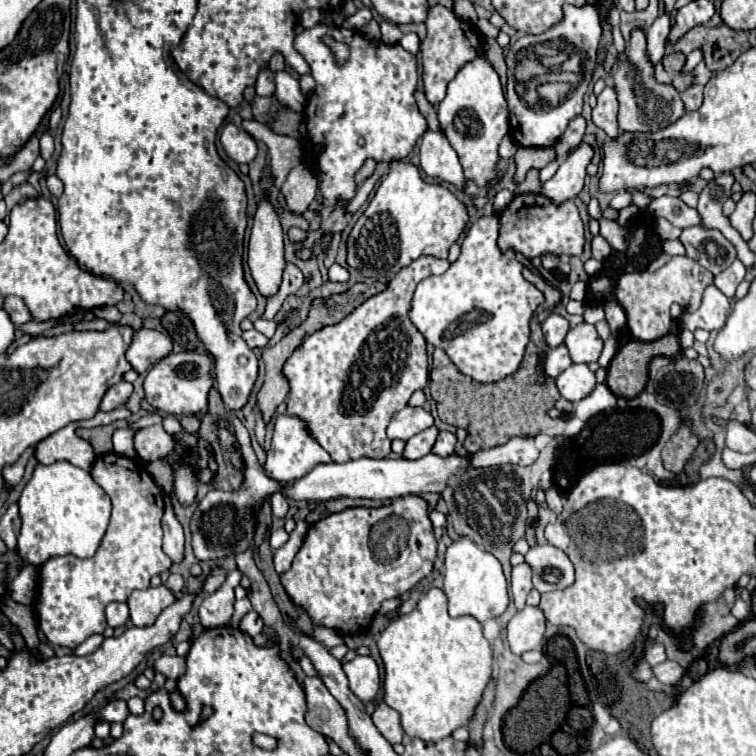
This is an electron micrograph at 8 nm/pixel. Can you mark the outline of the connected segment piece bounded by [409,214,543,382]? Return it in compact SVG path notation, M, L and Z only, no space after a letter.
M493 214L493 216L481 216L479 220L475 220L471 224L471 228L467 230L465 240L461 242L461 254L459 254L459 258L449 266L449 270L445 274L441 274L441 276L429 276L429 278L425 278L425 280L421 280L417 284L417 290L415 290L413 300L411 300L411 312L409 312L411 322L425 336L427 344L433 344L435 348L443 348L445 354L451 358L451 362L457 366L457 370L461 374L477 380L477 382L499 382L499 380L507 378L509 374L513 374L519 368L519 364L523 360L523 354L525 354L525 346L529 342L529 320L531 320L535 308L543 302L543 294L531 282L527 282L523 278L523 274L521 274L523 264L515 258L515 252L513 250L501 250L499 244L497 244L497 240L499 240L499 216L497 214Z

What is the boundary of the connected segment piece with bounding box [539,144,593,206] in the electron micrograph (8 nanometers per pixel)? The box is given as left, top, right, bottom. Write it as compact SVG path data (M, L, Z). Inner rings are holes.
M581 144L575 148L565 162L557 168L555 176L541 186L541 196L549 198L555 206L573 200L583 190L583 180L587 176L585 168L593 158L593 148L587 144Z

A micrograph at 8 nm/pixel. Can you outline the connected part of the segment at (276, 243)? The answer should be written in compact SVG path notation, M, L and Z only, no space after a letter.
M273 174L261 176L259 180L259 188L263 192L263 200L257 206L257 214L253 218L253 228L251 228L251 240L249 240L249 268L253 274L253 280L259 288L259 292L263 296L273 296L279 286L281 286L281 274L285 268L285 258L283 258L283 230L281 230L281 222L279 222L279 214L273 206L273 202L269 200L269 192L271 188L275 188L275 178Z

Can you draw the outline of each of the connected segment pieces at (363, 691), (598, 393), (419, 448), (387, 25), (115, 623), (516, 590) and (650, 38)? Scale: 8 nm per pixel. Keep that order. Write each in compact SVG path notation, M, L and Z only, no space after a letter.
M355 656L351 662L343 664L343 670L349 678L351 692L363 704L375 700L379 692L379 668L371 656Z
M597 384L589 396L585 396L581 402L575 404L573 414L583 422L587 422L591 416L615 406L617 406L617 396L607 388L607 384Z
M431 426L419 434L415 434L413 438L409 438L405 442L405 450L403 450L403 458L407 460L419 460L423 456L427 456L431 452L431 446L435 442L435 436L437 436L437 426Z
M383 20L381 22L381 34L383 34L383 42L385 44L397 44L399 40L401 40L401 30L395 26L395 24L391 24L391 22L387 22L387 20Z
M111 602L107 606L107 624L111 628L119 628L125 626L129 622L130 615L127 603Z
M523 562L519 566L513 568L513 574L511 574L511 594L513 594L513 602L515 602L515 608L521 610L525 606L525 598L527 594L531 592L531 568Z
M669 14L659 16L647 30L647 52L653 64L657 64L665 56L665 42L667 42L669 30L671 30Z

